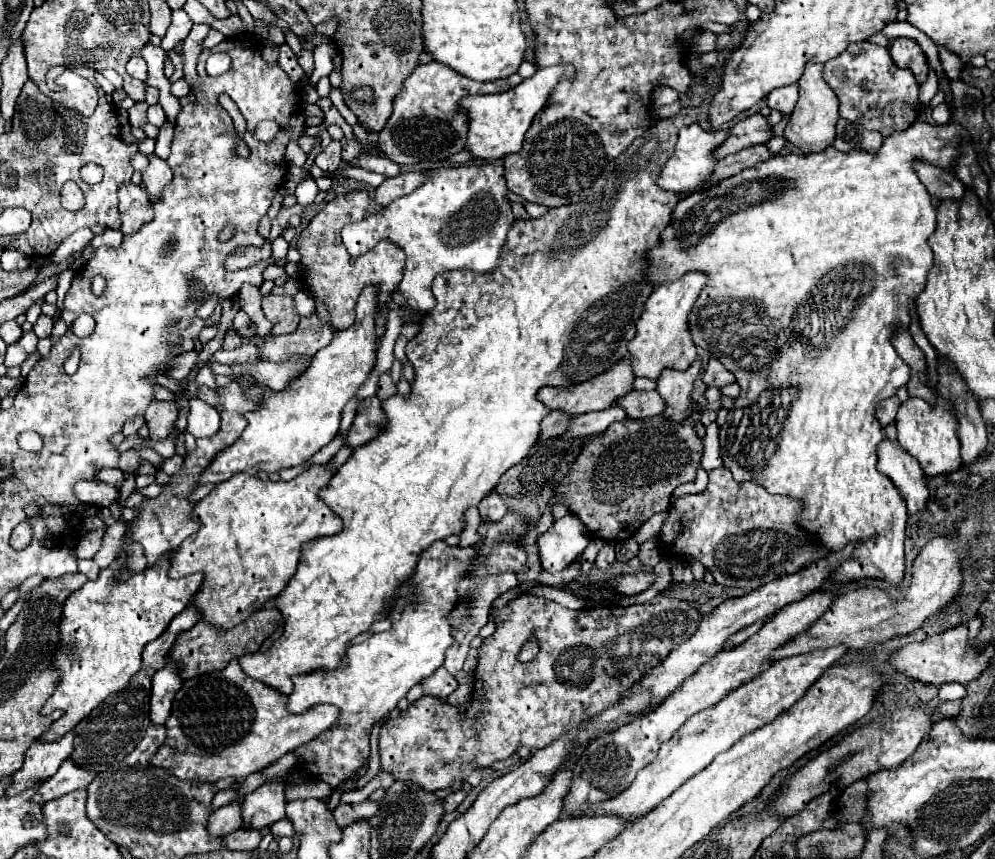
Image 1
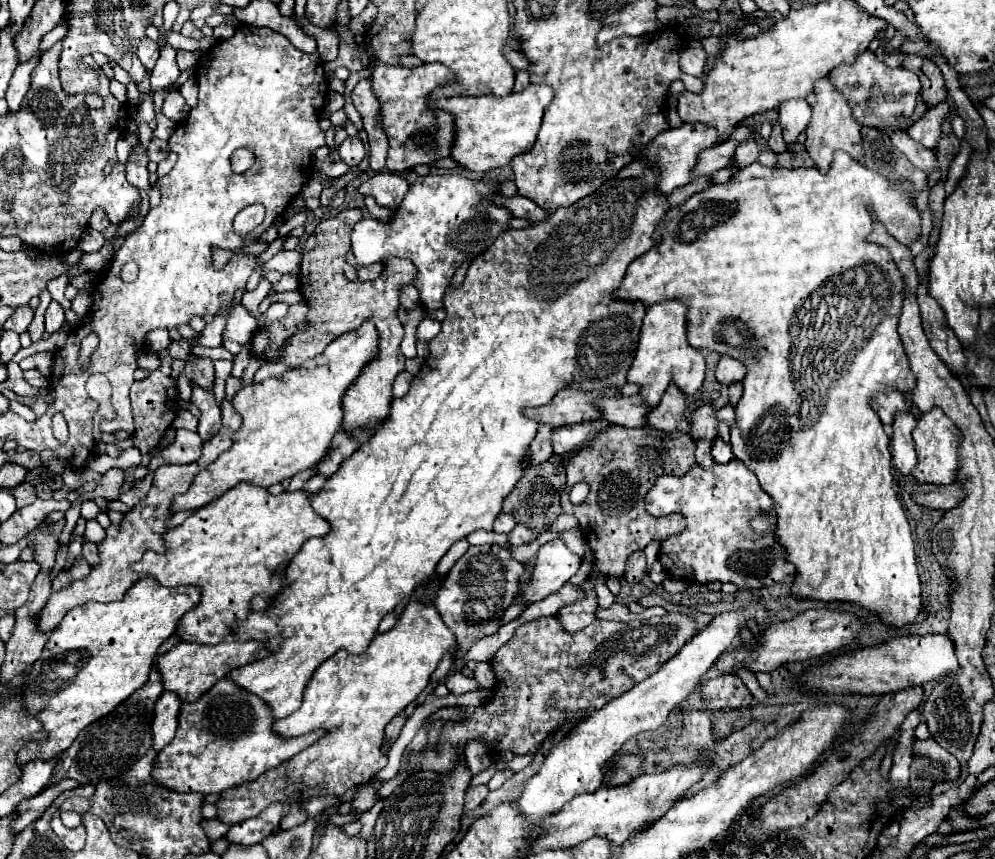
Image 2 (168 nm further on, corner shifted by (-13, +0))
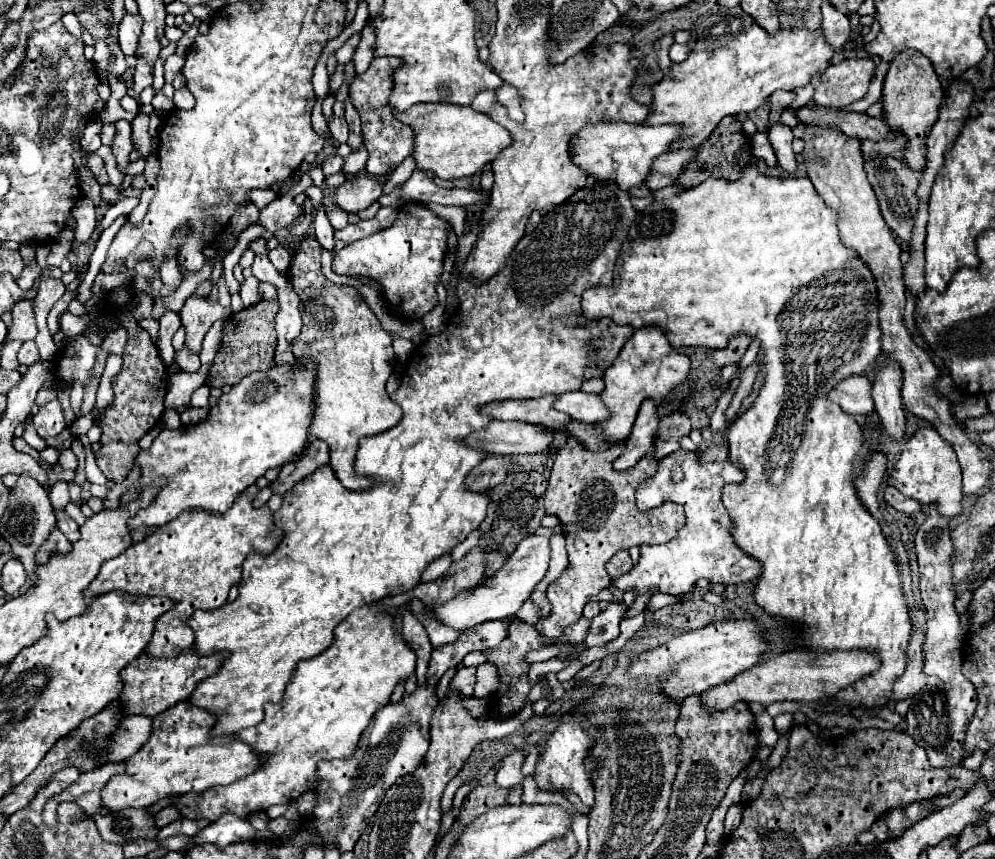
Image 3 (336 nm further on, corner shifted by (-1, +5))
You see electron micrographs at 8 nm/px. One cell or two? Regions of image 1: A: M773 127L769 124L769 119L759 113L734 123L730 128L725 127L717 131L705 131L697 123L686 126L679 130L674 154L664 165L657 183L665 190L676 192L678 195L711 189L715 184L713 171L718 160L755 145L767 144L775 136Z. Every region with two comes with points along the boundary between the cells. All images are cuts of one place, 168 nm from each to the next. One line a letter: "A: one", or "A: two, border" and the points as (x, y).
A: two, border (729, 128), (730, 135), (713, 153), (718, 159)

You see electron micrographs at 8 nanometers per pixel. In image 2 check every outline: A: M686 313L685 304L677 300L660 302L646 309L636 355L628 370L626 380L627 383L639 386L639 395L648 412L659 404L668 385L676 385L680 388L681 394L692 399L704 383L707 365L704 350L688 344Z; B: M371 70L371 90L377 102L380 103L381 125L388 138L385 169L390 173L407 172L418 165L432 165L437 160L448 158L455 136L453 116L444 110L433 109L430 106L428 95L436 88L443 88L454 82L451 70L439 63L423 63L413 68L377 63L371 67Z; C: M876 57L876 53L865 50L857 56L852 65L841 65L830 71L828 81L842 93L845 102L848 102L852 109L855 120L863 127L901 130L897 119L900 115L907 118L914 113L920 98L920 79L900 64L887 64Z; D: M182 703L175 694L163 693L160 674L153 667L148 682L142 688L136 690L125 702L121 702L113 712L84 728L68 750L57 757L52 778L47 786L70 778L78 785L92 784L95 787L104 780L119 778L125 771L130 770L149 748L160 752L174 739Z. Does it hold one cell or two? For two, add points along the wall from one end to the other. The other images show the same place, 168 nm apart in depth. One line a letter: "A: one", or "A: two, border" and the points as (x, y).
A: one
B: one
C: one
D: two, border (163, 693), (156, 700), (152, 711), (150, 726), (151, 747)

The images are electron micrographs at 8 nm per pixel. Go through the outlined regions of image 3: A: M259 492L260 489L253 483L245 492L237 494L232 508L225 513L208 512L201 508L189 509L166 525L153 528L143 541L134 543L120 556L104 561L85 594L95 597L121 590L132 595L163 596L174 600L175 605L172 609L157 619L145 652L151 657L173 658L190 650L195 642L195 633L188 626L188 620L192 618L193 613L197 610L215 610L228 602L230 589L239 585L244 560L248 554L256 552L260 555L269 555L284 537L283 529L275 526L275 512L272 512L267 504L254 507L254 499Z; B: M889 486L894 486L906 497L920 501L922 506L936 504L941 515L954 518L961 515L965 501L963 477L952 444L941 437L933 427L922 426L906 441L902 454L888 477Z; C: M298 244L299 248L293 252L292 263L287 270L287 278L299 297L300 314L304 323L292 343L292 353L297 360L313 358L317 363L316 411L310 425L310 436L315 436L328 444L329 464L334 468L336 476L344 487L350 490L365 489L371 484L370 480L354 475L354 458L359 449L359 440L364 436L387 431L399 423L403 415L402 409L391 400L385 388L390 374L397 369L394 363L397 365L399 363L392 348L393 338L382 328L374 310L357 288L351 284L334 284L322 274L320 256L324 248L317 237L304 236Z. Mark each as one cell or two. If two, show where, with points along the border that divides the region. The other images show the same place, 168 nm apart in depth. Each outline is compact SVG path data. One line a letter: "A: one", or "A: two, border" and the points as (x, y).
A: one
B: one
C: one

